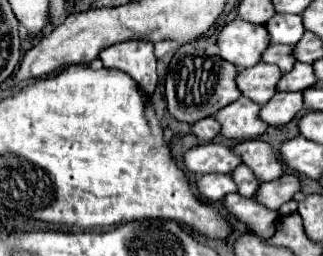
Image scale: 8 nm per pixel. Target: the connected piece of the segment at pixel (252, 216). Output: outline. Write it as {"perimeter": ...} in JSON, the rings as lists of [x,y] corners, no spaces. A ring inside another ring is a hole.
{"perimeter":[[[230,193],[224,197],[224,207],[254,235],[262,239],[270,239],[270,235],[274,235],[274,221],[278,219],[278,213],[266,211],[266,207],[262,207],[256,199],[242,199],[238,193]]]}

